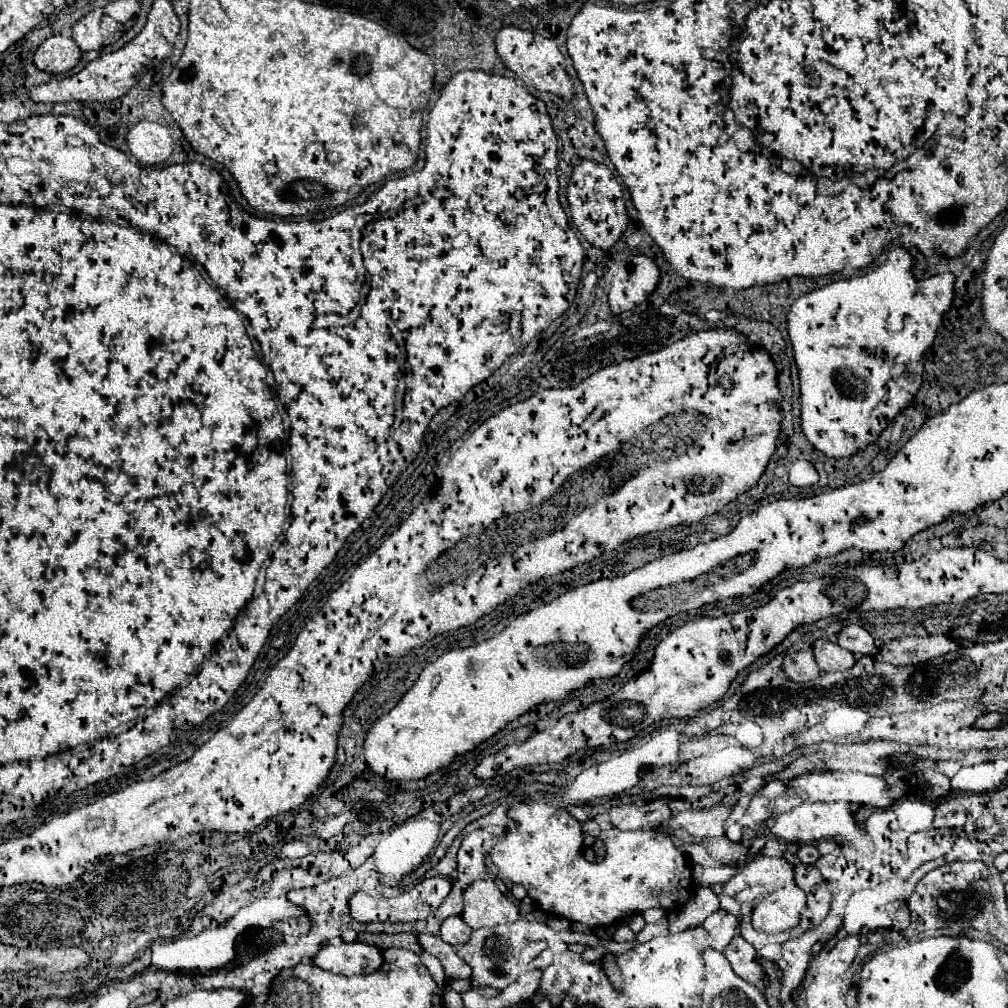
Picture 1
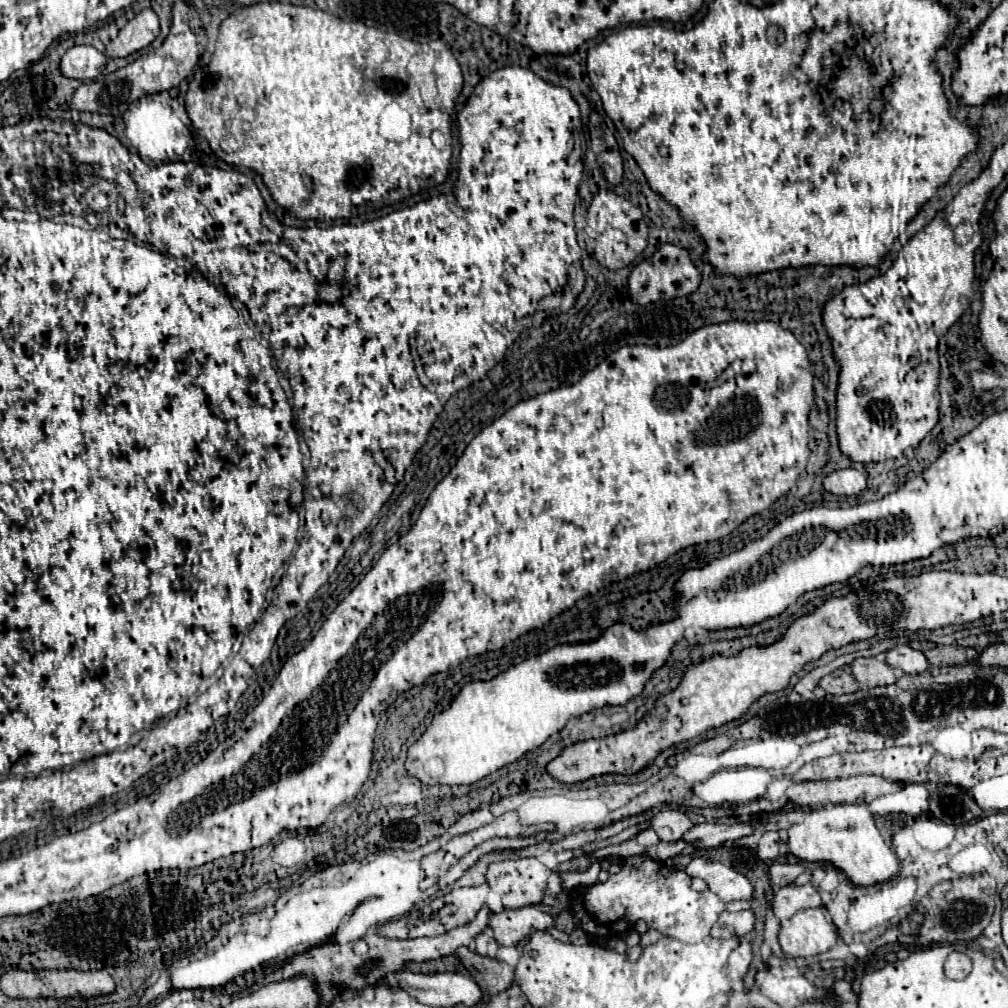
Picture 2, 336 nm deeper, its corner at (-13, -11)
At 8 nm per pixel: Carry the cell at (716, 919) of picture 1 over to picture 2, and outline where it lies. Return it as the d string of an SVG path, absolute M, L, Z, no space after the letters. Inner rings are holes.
M740 941L740 945L728 957L728 977L732 979L732 983L742 981L750 961L752 961L752 947L748 941Z

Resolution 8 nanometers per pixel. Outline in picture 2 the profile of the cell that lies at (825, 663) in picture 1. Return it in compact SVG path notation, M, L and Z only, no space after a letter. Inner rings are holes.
M858 657L850 663L850 671L852 677L860 683L860 689L890 685L896 681L892 667L884 667L884 661L880 657Z

